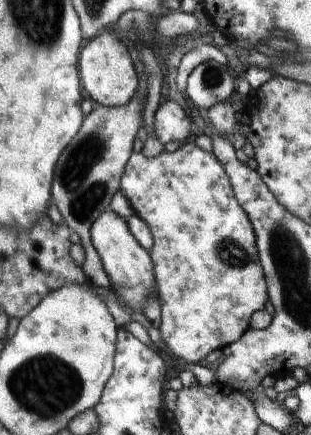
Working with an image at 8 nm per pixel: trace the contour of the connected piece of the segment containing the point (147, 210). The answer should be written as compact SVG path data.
M185 143L185 145L180 146L179 149L171 153L163 150L159 155L153 157L147 157L143 152L133 152L121 176L120 190L131 204L134 213L147 224L147 227L150 227L150 232L152 233L152 246L149 252L154 265L156 293L158 294L158 302L161 308L162 320L158 329L161 333L163 347L171 356L174 358L179 357L185 363L203 364L205 357L211 351L215 351L215 349L223 350L228 344L235 343L235 340L238 340L240 335L243 335L243 332L251 329L251 316L255 312L263 310L265 303L267 303L268 289L264 269L259 261L253 226L245 211L237 203L232 185L219 160L213 155L212 151L203 151L195 143Z

